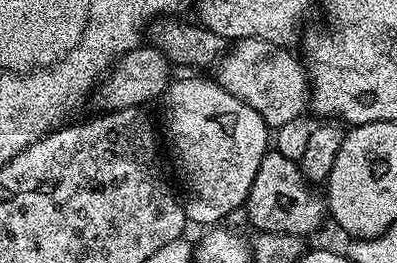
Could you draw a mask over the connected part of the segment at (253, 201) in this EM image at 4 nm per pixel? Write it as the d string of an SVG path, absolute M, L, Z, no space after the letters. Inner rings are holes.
M270 149L260 161L256 181L245 201L249 226L255 232L267 231L281 235L300 235L309 237L322 223L322 215L327 214L328 207L323 196L310 195L311 188L303 175L299 164L288 161L280 152Z

